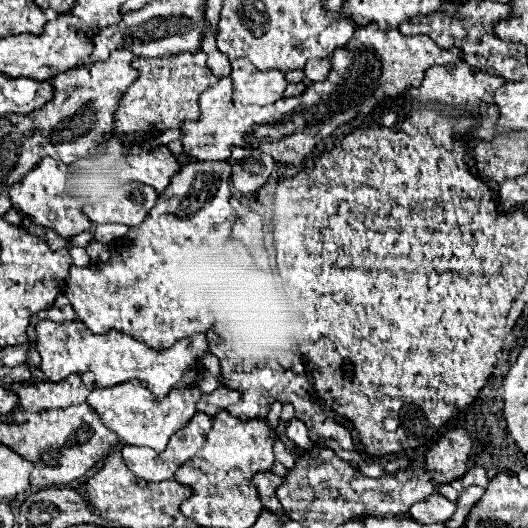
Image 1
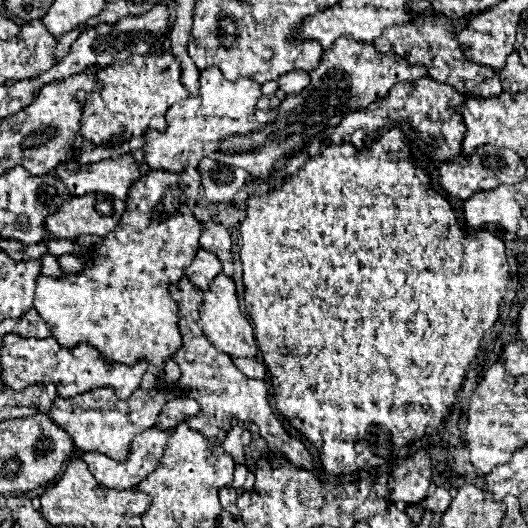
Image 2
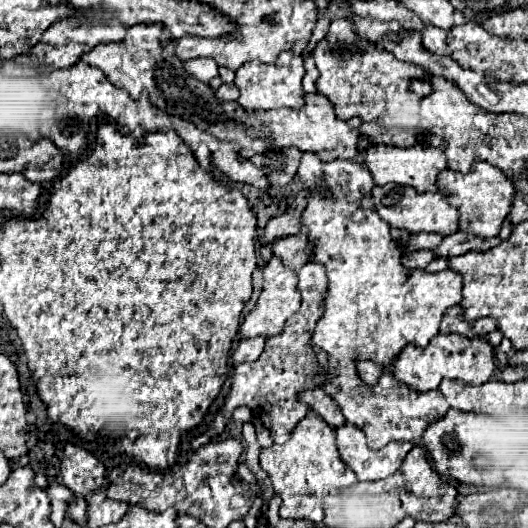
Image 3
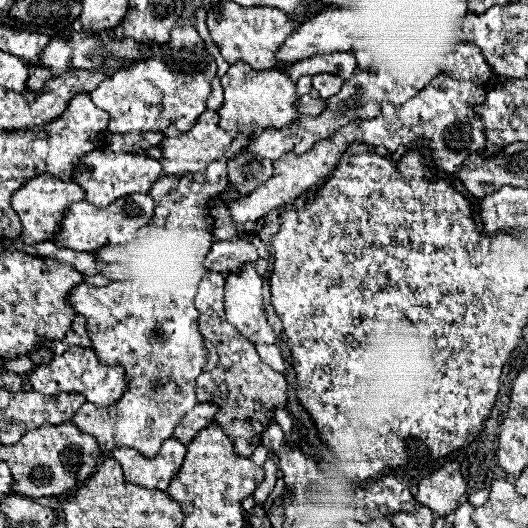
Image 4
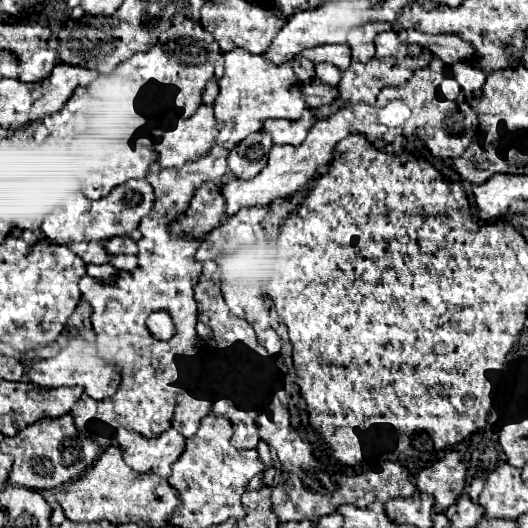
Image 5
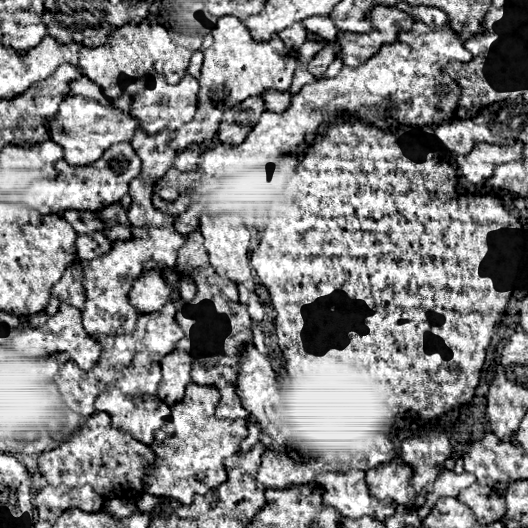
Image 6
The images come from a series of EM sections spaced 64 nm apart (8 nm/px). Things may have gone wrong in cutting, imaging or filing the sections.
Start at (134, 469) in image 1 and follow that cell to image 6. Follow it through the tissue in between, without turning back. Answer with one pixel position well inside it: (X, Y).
(140, 415)

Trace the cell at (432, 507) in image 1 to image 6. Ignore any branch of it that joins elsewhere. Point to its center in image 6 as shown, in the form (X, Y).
(391, 482)

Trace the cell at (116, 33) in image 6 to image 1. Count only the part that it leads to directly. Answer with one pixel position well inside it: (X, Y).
(167, 93)

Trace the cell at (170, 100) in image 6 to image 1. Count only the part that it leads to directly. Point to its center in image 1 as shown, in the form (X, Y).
(378, 64)

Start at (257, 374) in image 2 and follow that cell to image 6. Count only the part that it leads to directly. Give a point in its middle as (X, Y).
(249, 300)

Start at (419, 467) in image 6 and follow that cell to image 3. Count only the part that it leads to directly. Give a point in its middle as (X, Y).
(82, 474)

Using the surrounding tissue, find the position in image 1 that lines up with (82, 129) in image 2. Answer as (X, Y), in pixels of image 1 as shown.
(112, 120)

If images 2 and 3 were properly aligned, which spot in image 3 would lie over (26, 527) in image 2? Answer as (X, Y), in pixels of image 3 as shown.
(463, 519)

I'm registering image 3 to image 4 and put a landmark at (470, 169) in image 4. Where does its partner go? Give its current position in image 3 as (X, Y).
(57, 155)

